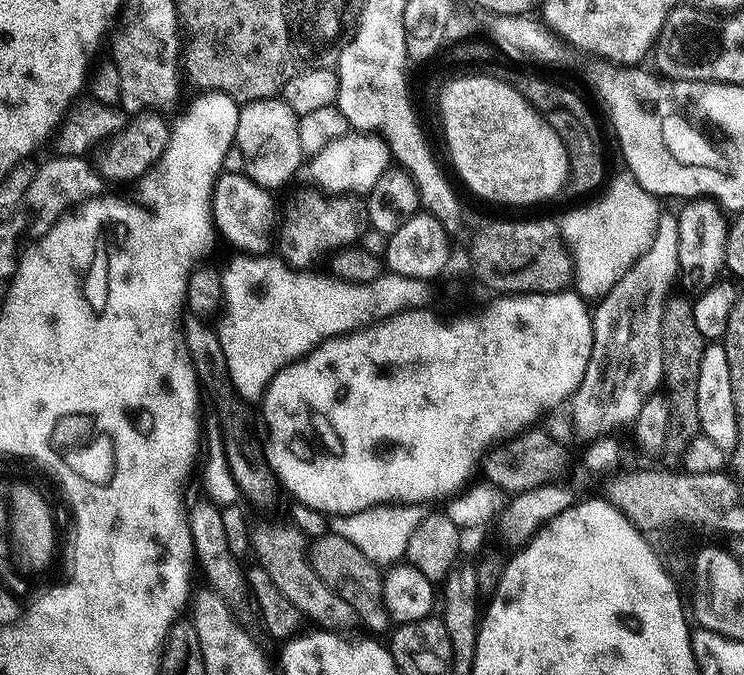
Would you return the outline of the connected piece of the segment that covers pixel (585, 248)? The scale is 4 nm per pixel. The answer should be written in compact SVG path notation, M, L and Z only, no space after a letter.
M623 174L611 180L612 177L607 181L603 191L595 197L597 200L593 204L572 208L558 220L560 234L564 237L565 244L568 245L568 251L572 253L575 291L585 298L605 296L622 278L622 274L626 274L626 270L634 266L636 259L646 254L646 250L650 250L656 237L656 228L660 225L662 209L660 209L661 201L657 197L644 190L632 175Z

